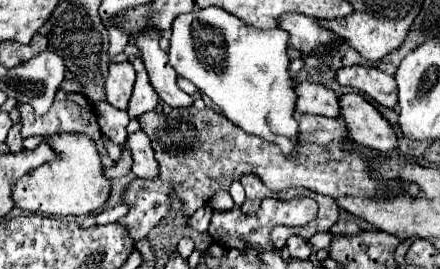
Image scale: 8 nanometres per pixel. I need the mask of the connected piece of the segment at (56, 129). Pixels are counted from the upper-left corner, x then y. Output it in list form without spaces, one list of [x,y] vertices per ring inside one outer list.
[[[59,90],[57,96],[55,96],[55,100],[53,100],[53,106],[49,108],[47,114],[43,114],[43,116],[35,114],[35,110],[33,110],[31,104],[19,104],[19,114],[21,114],[21,124],[23,124],[23,126],[21,126],[21,128],[23,128],[23,130],[21,130],[23,138],[33,136],[33,134],[47,136],[47,134],[61,134],[61,132],[85,134],[85,136],[89,136],[89,138],[97,144],[97,150],[99,150],[101,160],[103,160],[103,166],[105,166],[105,168],[111,168],[111,166],[113,166],[113,160],[109,158],[109,154],[107,154],[107,150],[105,150],[105,146],[103,146],[103,142],[101,142],[101,128],[99,128],[99,124],[97,124],[97,116],[95,116],[95,112],[93,112],[93,106],[91,106],[91,102],[89,102],[83,94]]]

